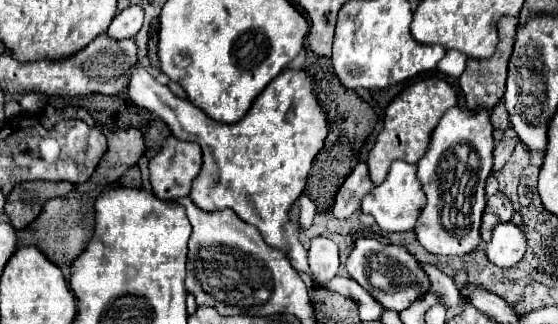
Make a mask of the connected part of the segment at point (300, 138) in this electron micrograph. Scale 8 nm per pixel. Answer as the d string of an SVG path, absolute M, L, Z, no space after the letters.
M144 68L134 70L134 74L130 76L130 86L128 86L126 94L130 96L132 102L136 102L138 106L150 110L154 116L162 118L170 126L170 130L172 130L172 134L176 138L180 138L180 140L184 138L188 142L200 144L202 154L204 154L204 168L202 168L202 174L196 178L196 182L192 186L192 192L190 192L190 198L196 202L198 208L202 208L206 212L232 208L244 222L256 226L260 230L262 238L270 246L286 250L292 266L298 272L304 272L304 274L308 274L312 278L310 268L308 268L306 250L300 244L300 230L298 230L296 224L292 224L288 220L288 210L298 200L298 196L304 192L312 160L322 150L324 140L328 136L330 124L328 124L328 114L324 112L324 108L322 108L322 104L318 100L314 80L306 70L284 68L266 86L266 90L254 100L248 114L236 124L220 124L220 122L212 120L202 110L196 110L196 106L190 104L188 100L176 98L168 90L168 86L158 84Z

